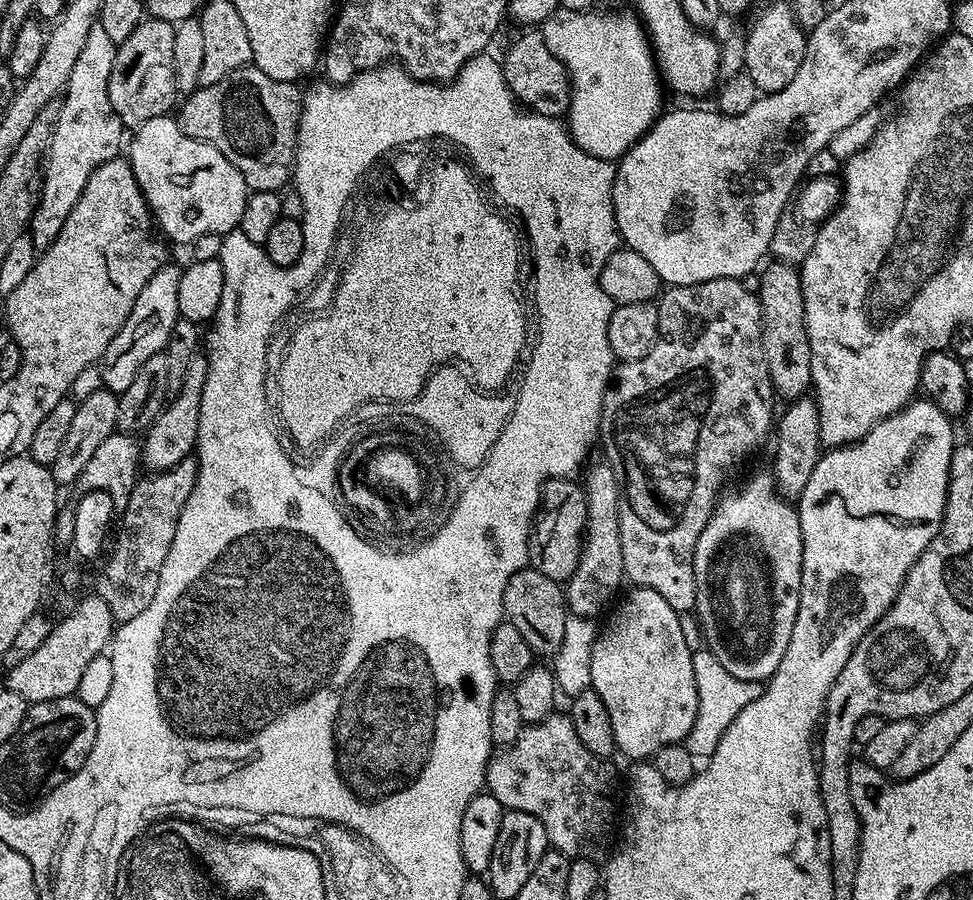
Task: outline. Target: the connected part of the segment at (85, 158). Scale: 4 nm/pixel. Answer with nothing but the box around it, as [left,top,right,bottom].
[30,22,126,250]

